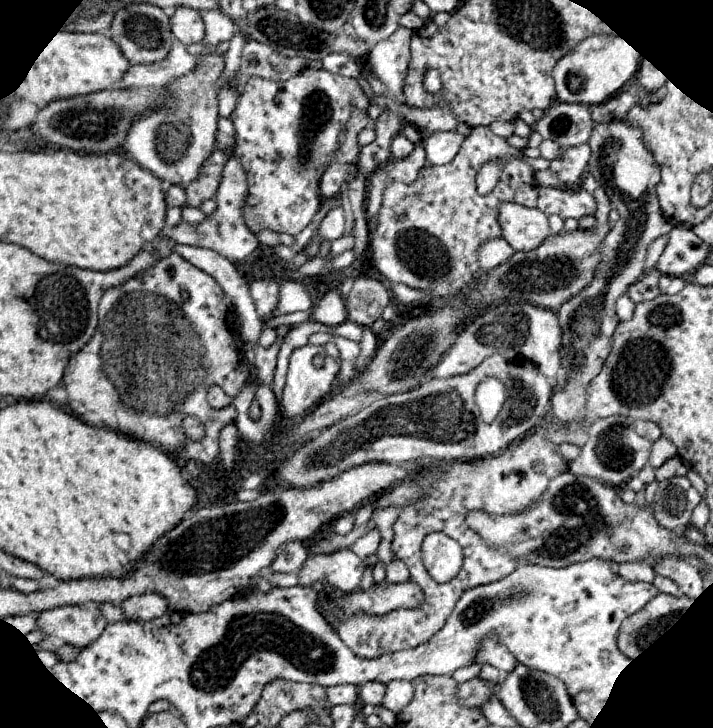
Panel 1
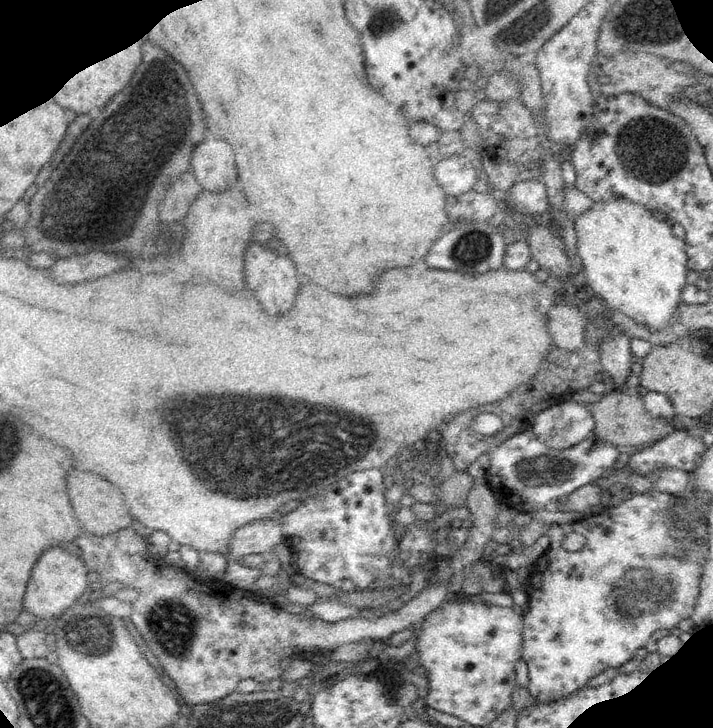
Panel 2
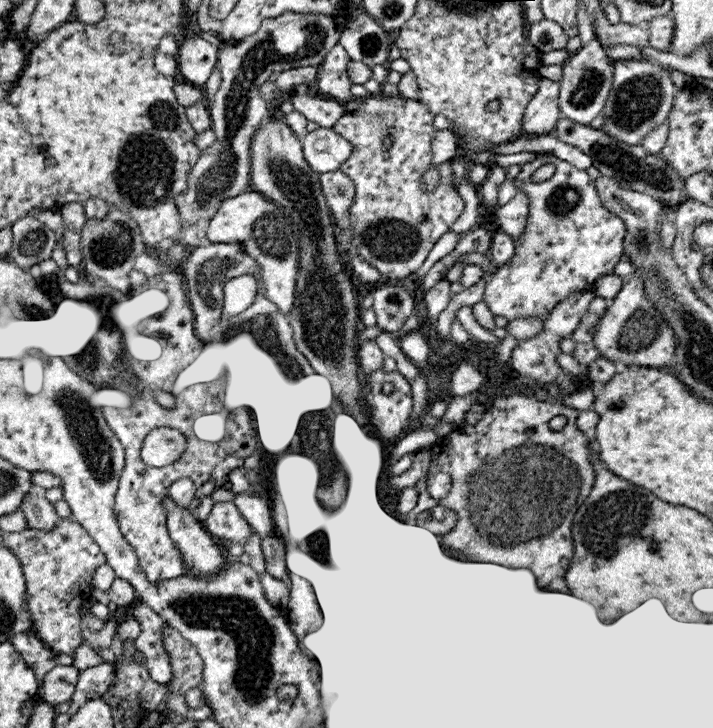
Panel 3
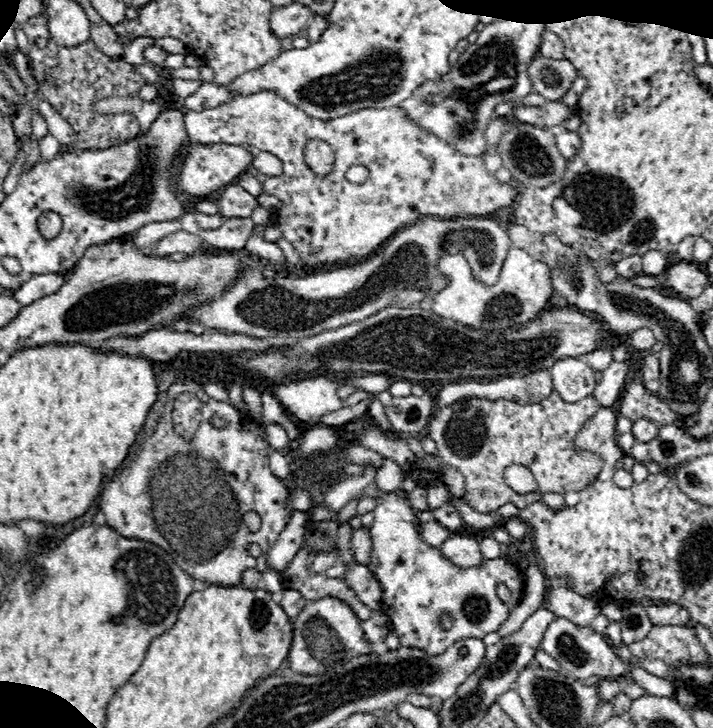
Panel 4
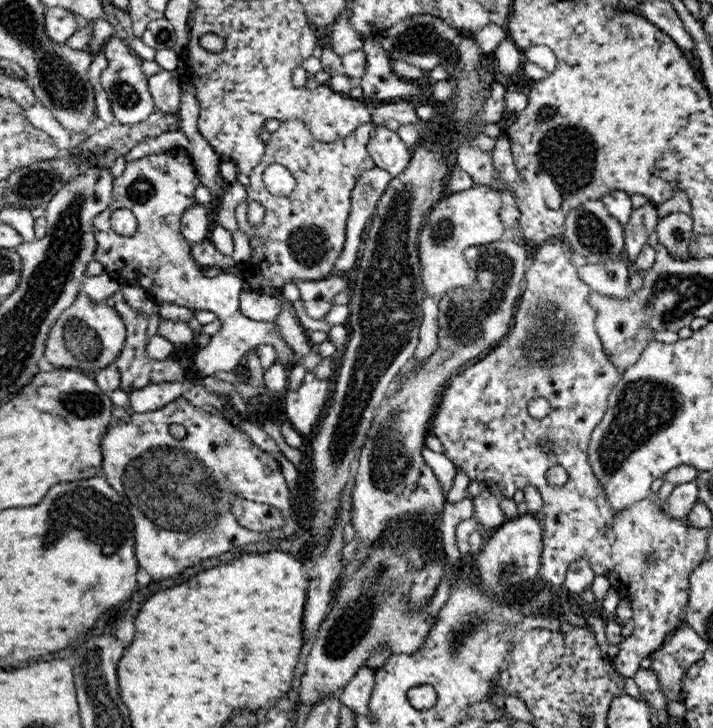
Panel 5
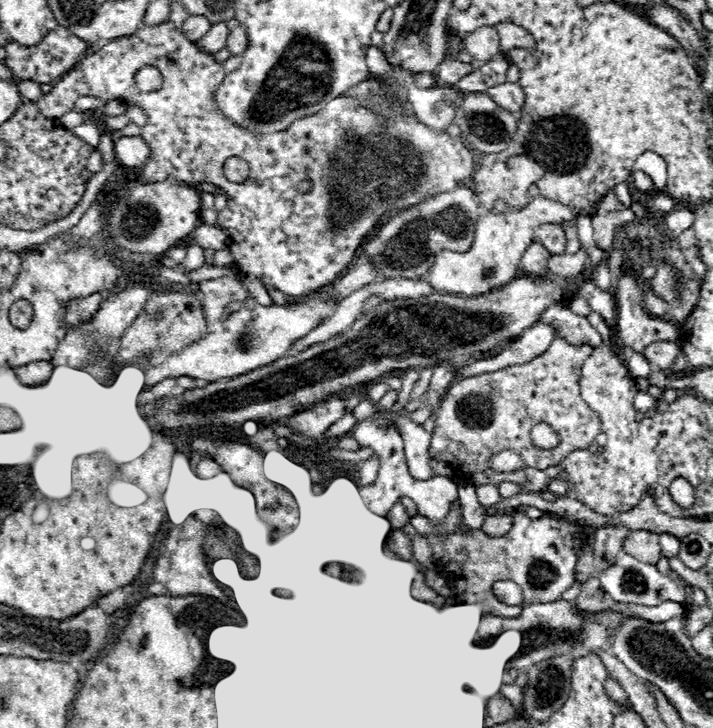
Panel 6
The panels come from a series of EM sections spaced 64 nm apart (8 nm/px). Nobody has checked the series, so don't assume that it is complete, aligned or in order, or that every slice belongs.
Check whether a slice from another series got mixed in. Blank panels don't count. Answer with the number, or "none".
2

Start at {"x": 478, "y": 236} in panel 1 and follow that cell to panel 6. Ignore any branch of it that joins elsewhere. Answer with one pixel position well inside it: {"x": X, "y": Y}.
{"x": 479, "y": 415}

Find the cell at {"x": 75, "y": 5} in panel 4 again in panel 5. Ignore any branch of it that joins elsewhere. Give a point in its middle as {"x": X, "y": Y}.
{"x": 629, "y": 716}

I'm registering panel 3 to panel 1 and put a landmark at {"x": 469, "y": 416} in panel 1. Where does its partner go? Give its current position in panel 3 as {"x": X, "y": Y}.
{"x": 238, "y": 325}

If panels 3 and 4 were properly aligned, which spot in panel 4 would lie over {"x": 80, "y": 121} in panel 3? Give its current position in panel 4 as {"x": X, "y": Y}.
{"x": 655, "y": 148}

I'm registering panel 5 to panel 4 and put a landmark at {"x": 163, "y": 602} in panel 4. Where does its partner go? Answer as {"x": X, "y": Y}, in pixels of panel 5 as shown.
{"x": 81, "y": 500}

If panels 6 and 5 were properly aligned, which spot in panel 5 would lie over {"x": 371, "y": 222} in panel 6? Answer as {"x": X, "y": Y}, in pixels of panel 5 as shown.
{"x": 497, "y": 344}

